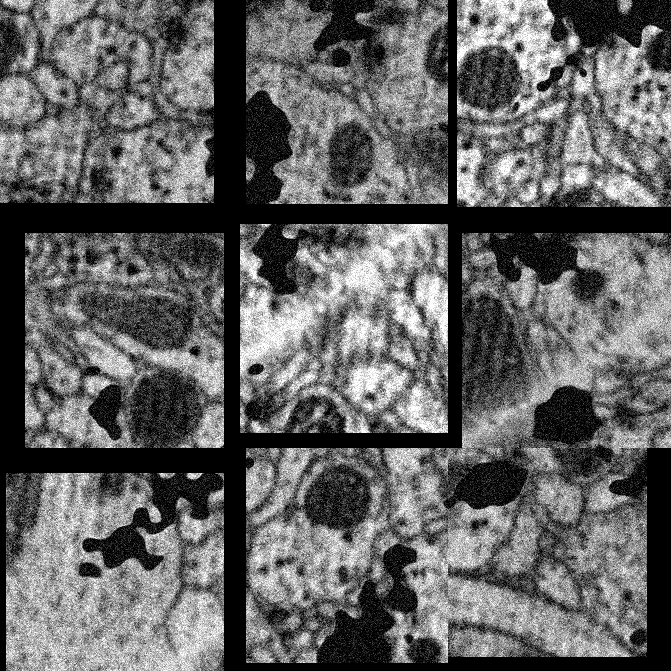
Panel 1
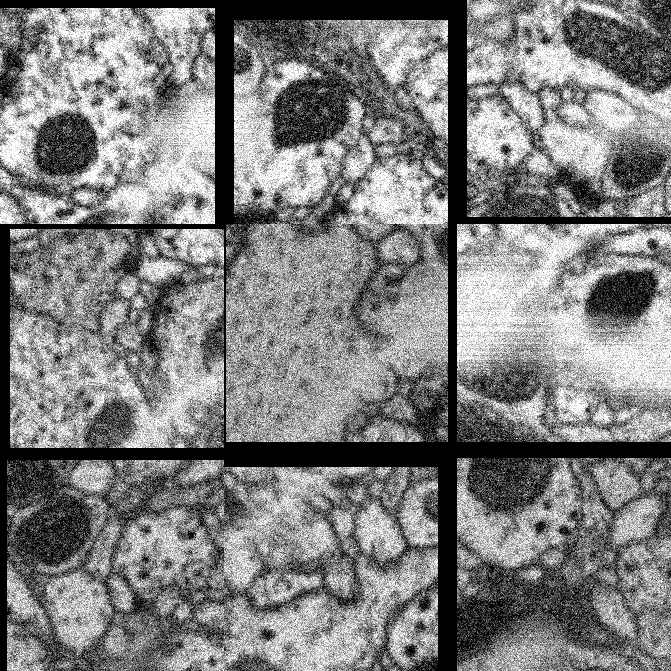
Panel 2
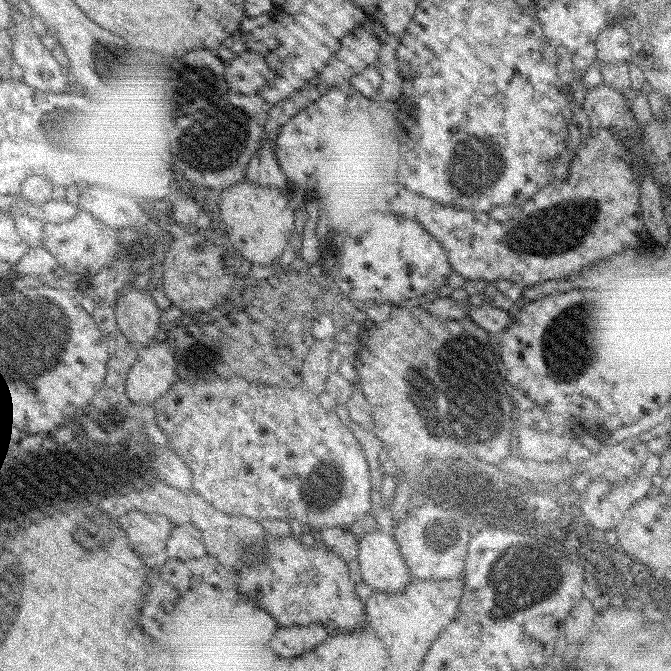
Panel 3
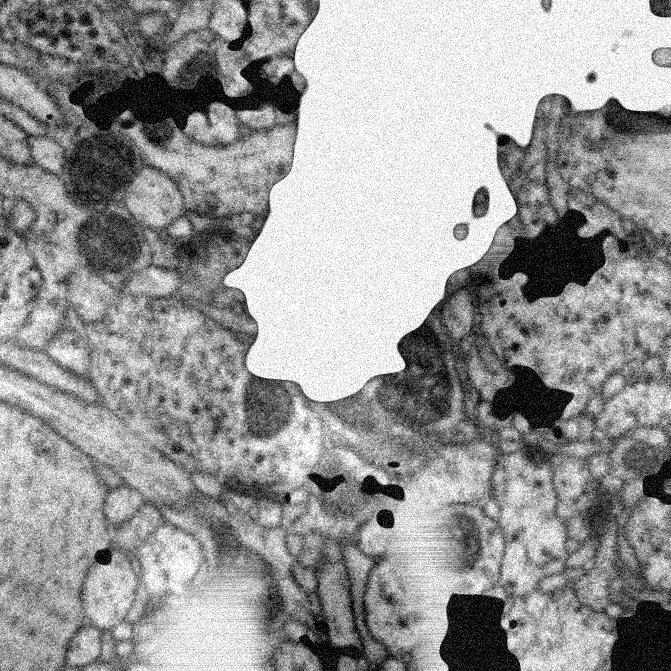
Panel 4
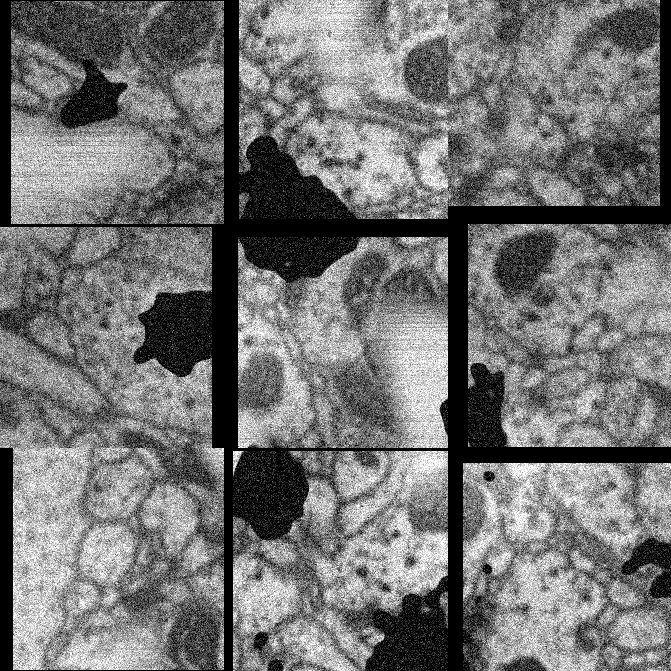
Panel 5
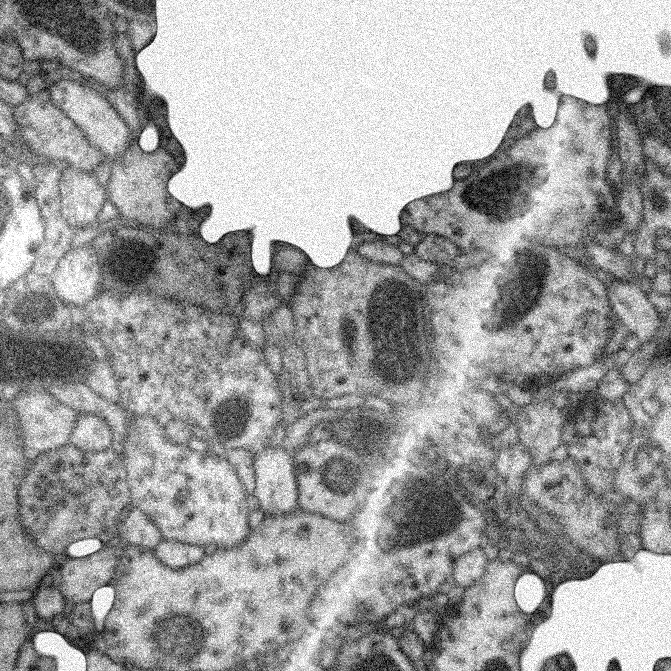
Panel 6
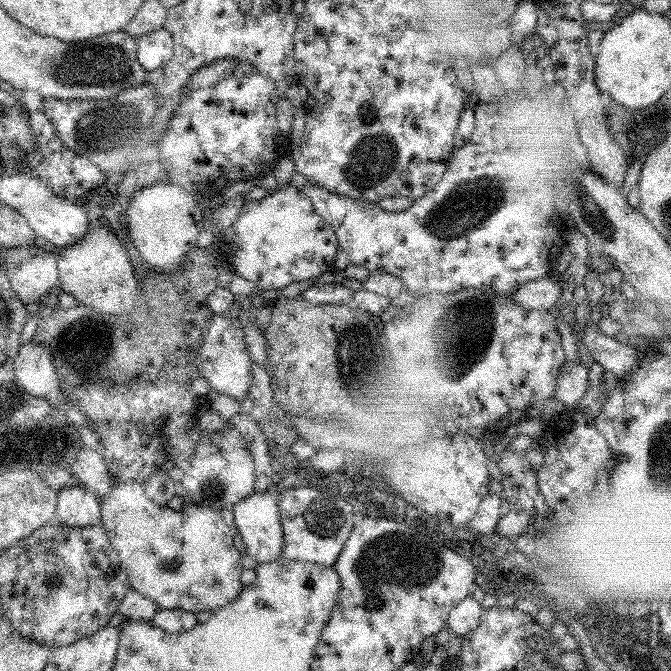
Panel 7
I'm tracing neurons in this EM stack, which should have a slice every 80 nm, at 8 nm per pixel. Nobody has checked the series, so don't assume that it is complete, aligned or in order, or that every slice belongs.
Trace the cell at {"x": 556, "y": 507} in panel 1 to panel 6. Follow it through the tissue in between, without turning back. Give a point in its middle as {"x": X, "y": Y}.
{"x": 82, "y": 195}

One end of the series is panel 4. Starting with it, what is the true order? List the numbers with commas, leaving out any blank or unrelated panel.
4, 1, 5, 2, 3, 6, 7

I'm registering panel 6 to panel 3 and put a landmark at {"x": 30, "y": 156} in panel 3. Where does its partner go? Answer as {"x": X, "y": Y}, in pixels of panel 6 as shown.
{"x": 3, "y": 33}

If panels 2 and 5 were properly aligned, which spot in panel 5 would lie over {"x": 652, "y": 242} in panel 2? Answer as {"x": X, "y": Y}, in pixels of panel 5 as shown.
{"x": 519, "y": 181}

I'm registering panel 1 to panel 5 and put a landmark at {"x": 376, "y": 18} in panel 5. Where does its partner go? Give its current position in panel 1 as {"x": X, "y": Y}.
{"x": 178, "y": 30}

